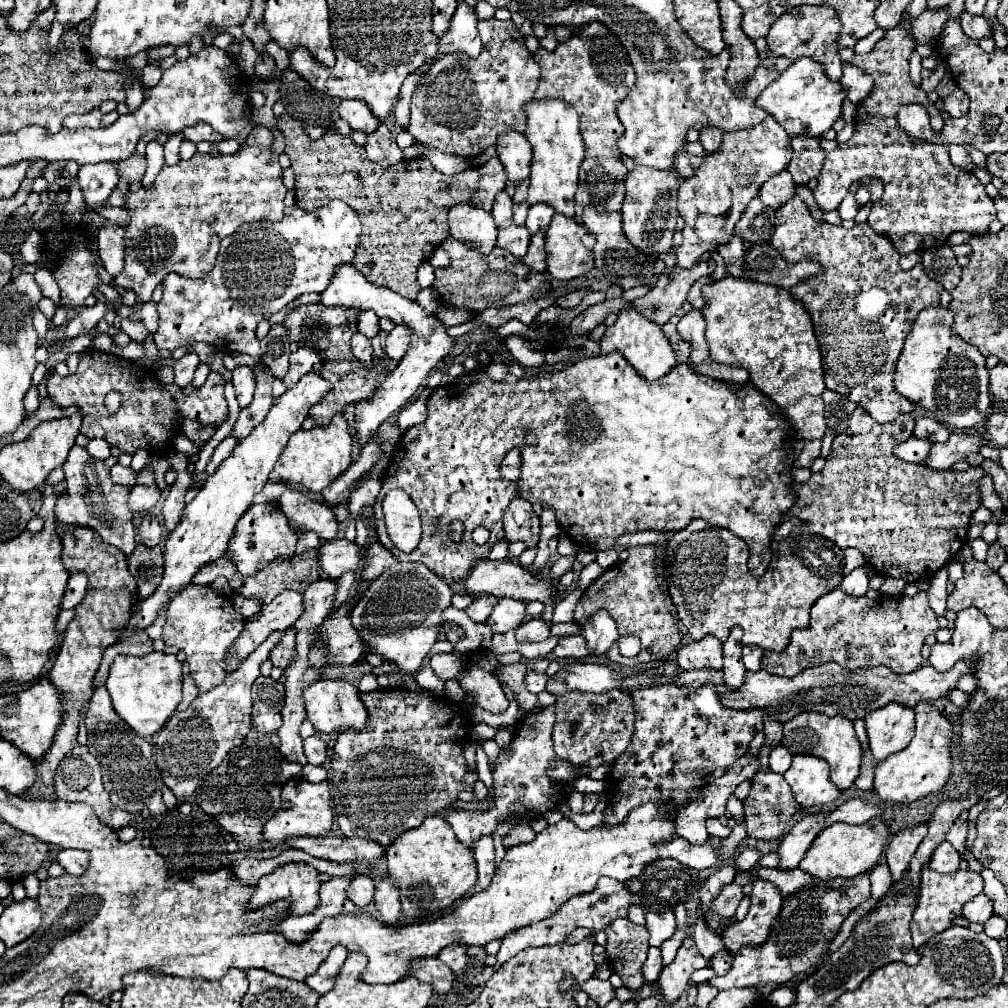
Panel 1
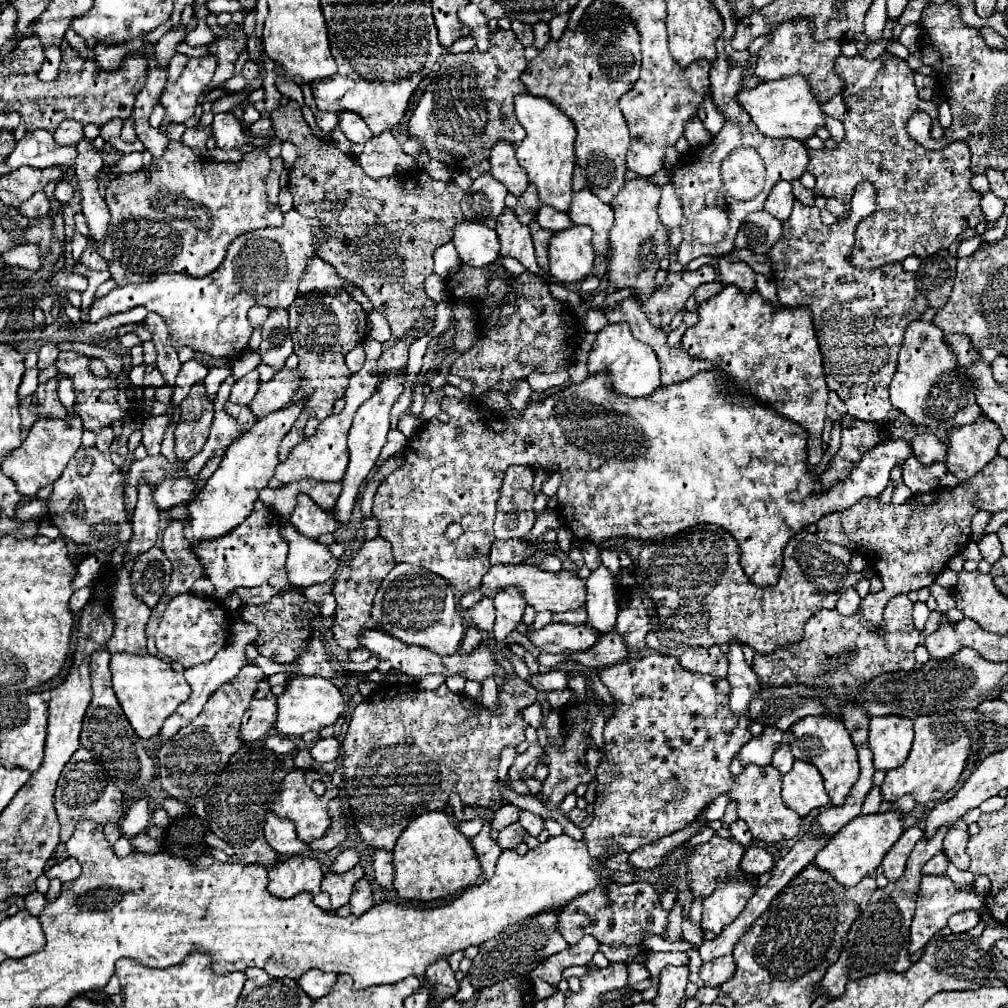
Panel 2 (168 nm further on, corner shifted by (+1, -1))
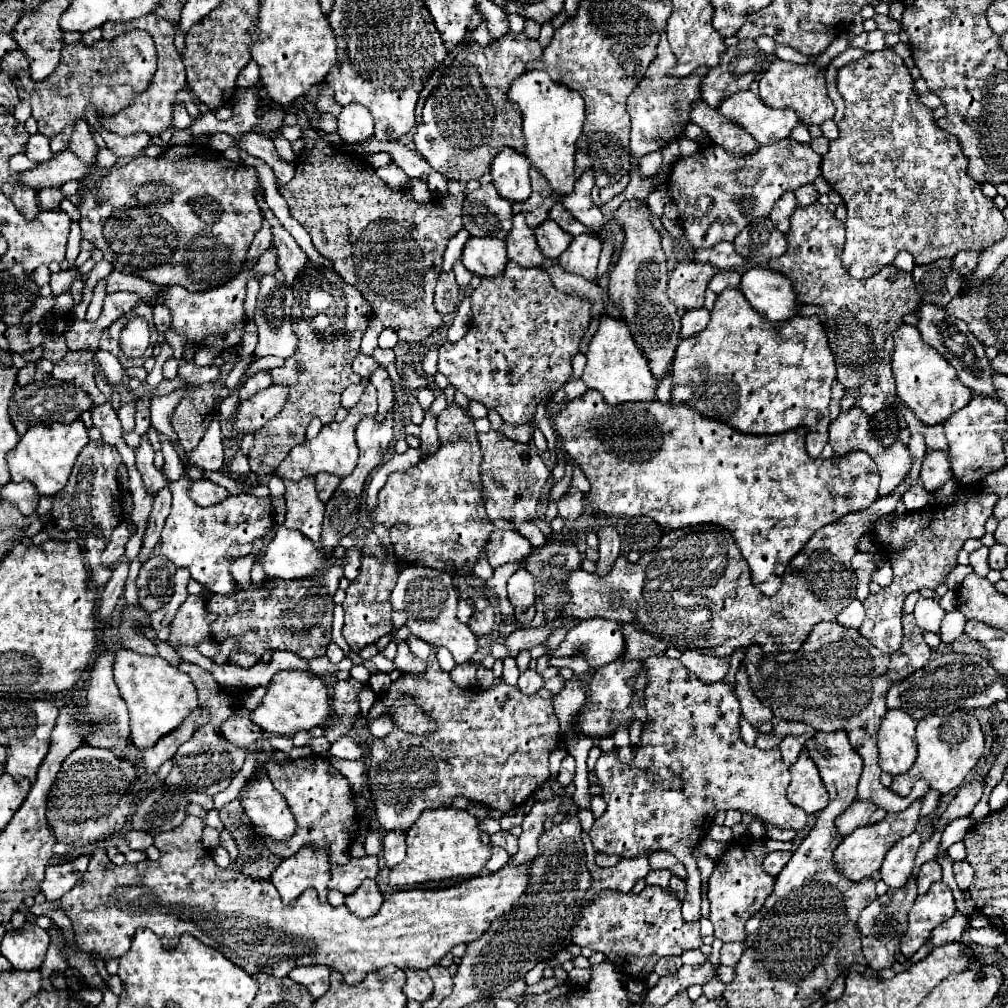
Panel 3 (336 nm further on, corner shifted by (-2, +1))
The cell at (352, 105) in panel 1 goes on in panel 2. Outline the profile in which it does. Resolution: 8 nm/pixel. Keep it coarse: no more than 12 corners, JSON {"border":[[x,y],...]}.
{"border":[[339,112],[339,128],[351,142],[365,144],[373,132],[355,112]]}

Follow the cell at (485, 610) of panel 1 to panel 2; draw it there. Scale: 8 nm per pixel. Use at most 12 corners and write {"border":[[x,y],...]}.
{"border":[[483,598],[467,610],[481,630],[491,630],[495,608],[491,598]]}

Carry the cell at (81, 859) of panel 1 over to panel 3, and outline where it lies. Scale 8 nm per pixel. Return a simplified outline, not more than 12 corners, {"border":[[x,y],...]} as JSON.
{"border":[[88,856],[48,866],[42,892],[62,898],[88,868]]}

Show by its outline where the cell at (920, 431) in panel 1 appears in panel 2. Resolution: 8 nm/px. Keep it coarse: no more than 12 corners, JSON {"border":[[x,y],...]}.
{"border":[[931,432],[911,442],[923,466],[943,462],[947,446]]}

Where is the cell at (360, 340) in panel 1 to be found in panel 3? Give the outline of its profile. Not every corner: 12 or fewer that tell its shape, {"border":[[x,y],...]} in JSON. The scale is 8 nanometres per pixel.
{"border":[[358,354],[352,370],[368,380],[378,362],[372,356]]}

